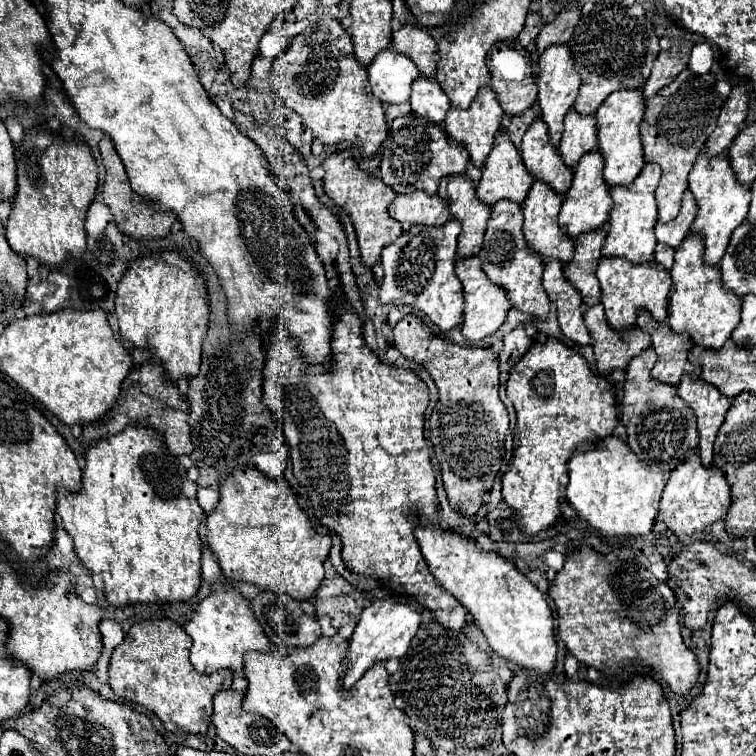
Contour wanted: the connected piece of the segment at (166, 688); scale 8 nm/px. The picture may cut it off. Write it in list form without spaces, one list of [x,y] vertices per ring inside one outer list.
[[[141,622],[135,624],[125,640],[113,650],[109,660],[109,686],[117,698],[129,700],[151,710],[167,732],[179,734],[205,734],[211,724],[213,696],[219,690],[231,688],[233,672],[215,672],[203,676],[191,668],[189,650],[193,640],[187,632],[171,622]]]

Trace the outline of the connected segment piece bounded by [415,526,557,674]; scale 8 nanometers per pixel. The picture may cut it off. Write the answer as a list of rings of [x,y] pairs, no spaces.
[[[419,526],[415,538],[427,560],[429,572],[437,578],[441,588],[453,594],[457,602],[469,610],[493,652],[515,662],[523,670],[553,672],[557,642],[551,608],[545,596],[515,568],[515,564],[495,552],[479,552],[453,530]]]

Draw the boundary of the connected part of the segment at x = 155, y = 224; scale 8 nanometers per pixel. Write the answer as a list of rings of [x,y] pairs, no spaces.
[[[103,138],[99,142],[99,152],[101,152],[101,158],[105,162],[105,170],[107,170],[107,176],[105,176],[105,186],[103,186],[103,200],[105,204],[111,208],[111,214],[115,216],[115,224],[117,228],[135,238],[135,240],[151,240],[151,238],[165,238],[169,232],[171,232],[171,226],[173,226],[173,214],[169,212],[155,212],[151,206],[147,206],[147,202],[143,198],[139,198],[133,190],[131,190],[131,184],[129,184],[129,178],[127,178],[127,172],[123,168],[123,162],[119,158],[119,154],[115,152],[113,148],[113,142],[109,138]]]

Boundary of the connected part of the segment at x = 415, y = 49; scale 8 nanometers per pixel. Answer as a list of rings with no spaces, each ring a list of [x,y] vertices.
[[[403,26],[393,32],[393,50],[409,56],[419,72],[425,78],[433,78],[437,70],[437,42],[425,32],[415,26]]]

